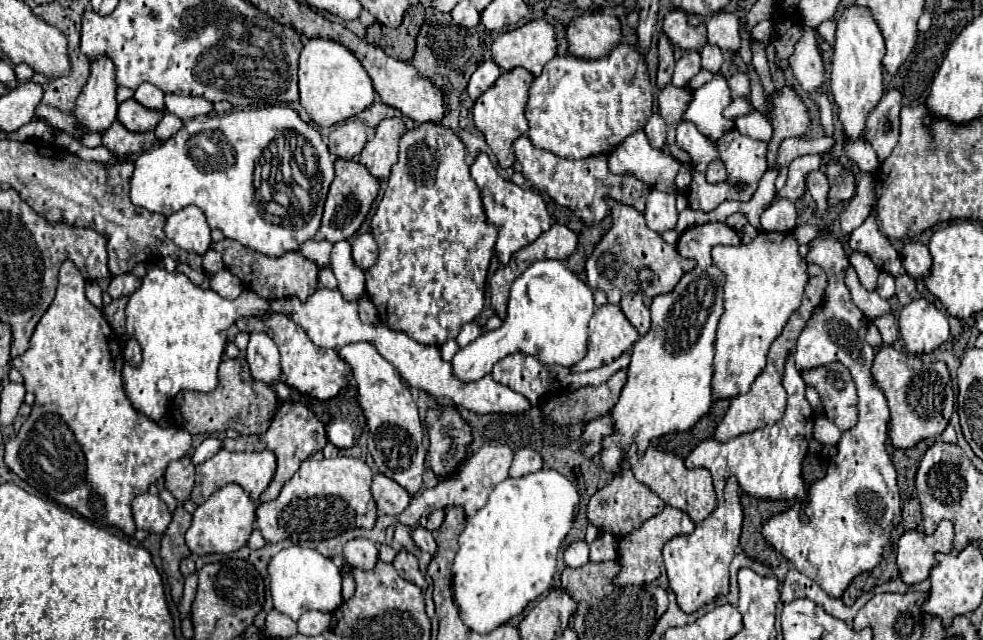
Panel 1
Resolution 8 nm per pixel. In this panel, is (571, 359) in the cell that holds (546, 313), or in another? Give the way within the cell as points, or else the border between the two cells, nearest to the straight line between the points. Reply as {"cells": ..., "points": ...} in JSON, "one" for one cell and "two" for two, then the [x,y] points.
{"cells":"one","points":[[564,334]]}

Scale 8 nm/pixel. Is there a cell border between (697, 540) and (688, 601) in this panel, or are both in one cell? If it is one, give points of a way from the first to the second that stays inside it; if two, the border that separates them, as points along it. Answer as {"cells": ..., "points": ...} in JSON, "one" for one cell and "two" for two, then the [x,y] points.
{"cells":"one","points":[[688,570]]}

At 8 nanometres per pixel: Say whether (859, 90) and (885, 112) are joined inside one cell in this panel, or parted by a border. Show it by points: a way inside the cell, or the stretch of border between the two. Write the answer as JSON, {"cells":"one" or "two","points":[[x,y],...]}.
{"cells":"two","points":[[880,163],[875,149],[869,141],[866,141],[863,134],[869,114],[877,107],[886,89]]}

